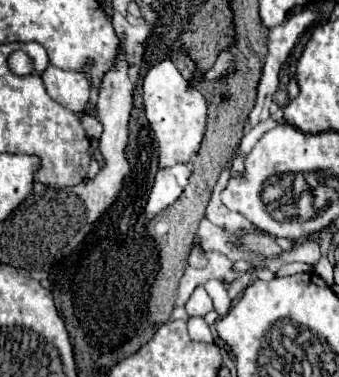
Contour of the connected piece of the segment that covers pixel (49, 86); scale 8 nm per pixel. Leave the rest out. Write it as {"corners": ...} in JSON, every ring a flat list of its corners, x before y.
{"corners":[[48,66,41,75,46,92,52,100,64,104,74,112,84,112,90,100,90,78,84,72,58,70,56,66]]}

